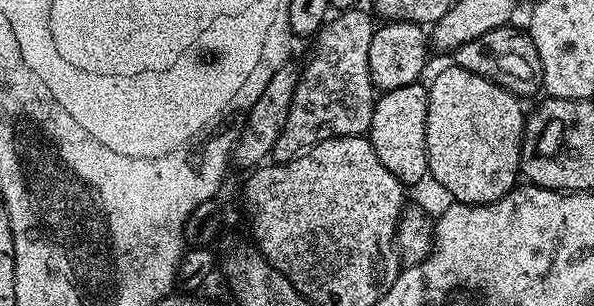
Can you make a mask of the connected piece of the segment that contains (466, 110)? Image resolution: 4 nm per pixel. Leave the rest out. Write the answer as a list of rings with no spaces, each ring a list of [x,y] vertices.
[[[448,65],[448,70],[443,70],[432,82],[429,82],[427,92],[427,168],[430,177],[436,178],[449,193],[455,202],[464,202],[466,206],[484,206],[490,202],[496,202],[506,196],[509,191],[515,189],[521,178],[519,161],[521,160],[521,148],[523,147],[523,128],[525,125],[525,110],[522,110],[520,99],[509,93],[505,88],[493,84],[488,78],[474,74],[468,70],[462,70],[460,66]]]

